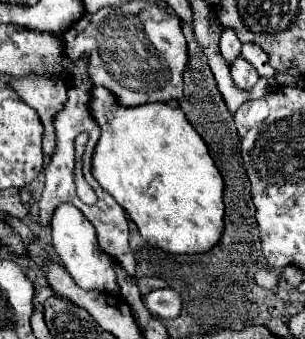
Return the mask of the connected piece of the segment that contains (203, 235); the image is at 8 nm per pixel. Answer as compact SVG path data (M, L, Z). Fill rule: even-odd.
M93 87L93 95L89 95L89 111L93 111L93 119L97 119L97 125L101 127L101 139L93 153L93 177L125 209L129 219L137 225L141 237L149 245L167 253L195 255L211 251L219 243L225 229L223 177L215 167L205 141L185 119L185 113L167 103L147 103L123 109L105 87Z

